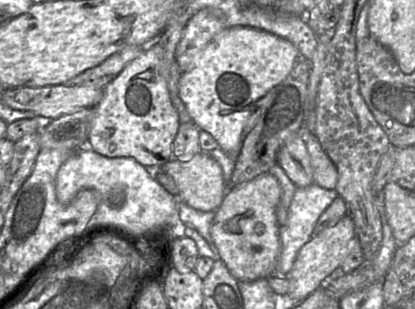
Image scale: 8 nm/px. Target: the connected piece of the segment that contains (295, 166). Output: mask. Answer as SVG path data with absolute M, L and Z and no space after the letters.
M293 133L277 154L277 162L296 187L316 183L325 189L334 189L338 173L314 133Z

